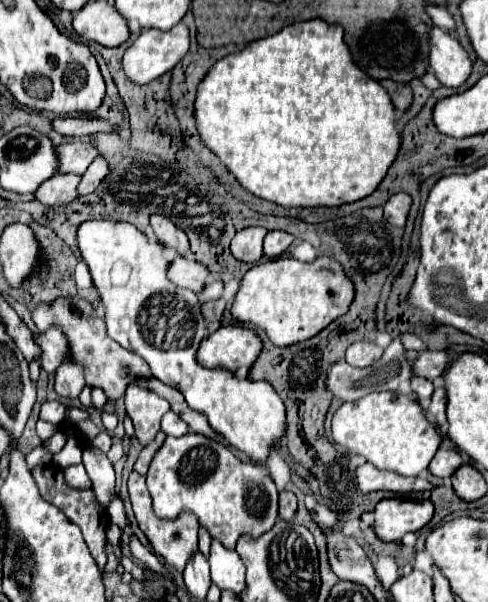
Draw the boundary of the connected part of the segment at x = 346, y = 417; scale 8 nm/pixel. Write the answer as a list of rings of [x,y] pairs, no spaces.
[[[370,393],[354,403],[342,403],[332,419],[332,437],[348,451],[366,457],[378,469],[416,477],[424,471],[440,447],[440,435],[426,419],[420,403],[404,393]]]

